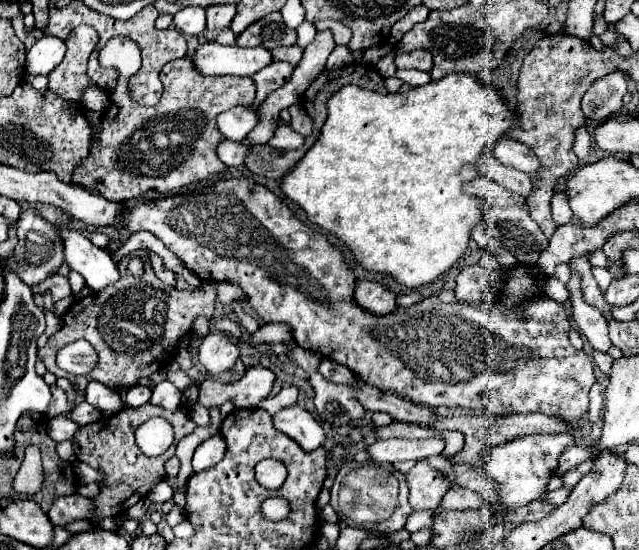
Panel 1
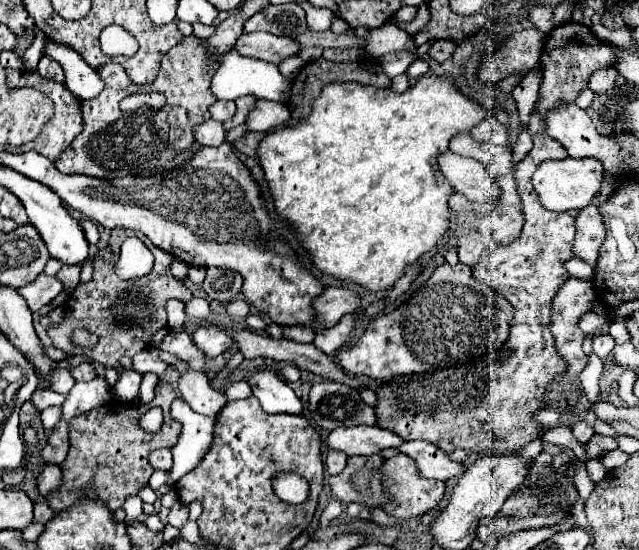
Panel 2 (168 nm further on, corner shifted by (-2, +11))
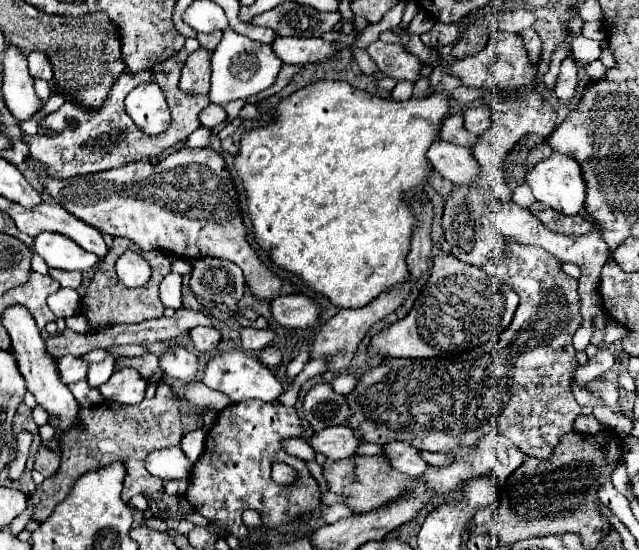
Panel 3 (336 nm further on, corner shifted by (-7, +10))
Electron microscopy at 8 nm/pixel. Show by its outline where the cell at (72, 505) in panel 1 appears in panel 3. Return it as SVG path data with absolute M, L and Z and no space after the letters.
M41 446L35 454L35 464L33 468L37 472L41 472L45 478L53 476L59 470L59 452L55 450L47 450L47 446Z

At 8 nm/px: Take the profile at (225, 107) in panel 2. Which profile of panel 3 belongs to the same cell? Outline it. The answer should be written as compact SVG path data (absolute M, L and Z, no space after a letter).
M209 104L209 106L199 114L199 122L201 122L203 128L215 128L215 126L223 124L225 118L227 118L225 110L223 110L221 106L217 106L217 104Z

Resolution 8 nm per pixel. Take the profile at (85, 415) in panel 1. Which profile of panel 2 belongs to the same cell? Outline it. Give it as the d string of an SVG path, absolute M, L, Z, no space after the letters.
M37 389L30 400L31 403L42 411L51 406L62 406L65 396L50 390Z

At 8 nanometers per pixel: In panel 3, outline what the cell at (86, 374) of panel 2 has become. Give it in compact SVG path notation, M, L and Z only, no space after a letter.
M59 356L55 360L55 364L57 364L59 376L65 384L79 382L79 380L87 378L87 364L81 362L77 356Z

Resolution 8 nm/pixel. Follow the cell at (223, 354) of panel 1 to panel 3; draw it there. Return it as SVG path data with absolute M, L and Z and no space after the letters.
M195 326L193 330L189 330L189 338L193 342L193 348L199 352L211 352L221 342L219 330L209 326Z

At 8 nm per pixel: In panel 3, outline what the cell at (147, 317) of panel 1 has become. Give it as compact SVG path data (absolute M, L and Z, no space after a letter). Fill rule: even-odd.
M115 238L113 240L113 248L109 250L109 254L95 268L95 276L93 276L93 280L91 280L89 288L87 288L85 298L83 298L83 314L89 318L89 322L93 326L119 324L119 322L143 322L143 320L151 320L151 318L161 318L165 306L159 300L159 284L169 272L171 272L171 262L167 258L163 258L163 254L159 250L143 251L133 241L127 240L127 238ZM129 249L141 254L151 266L151 278L149 278L149 282L143 288L135 288L135 290L125 288L117 280L117 276L113 272L115 260Z

